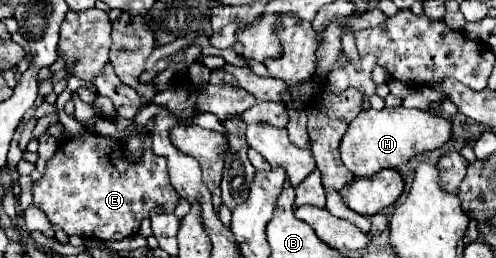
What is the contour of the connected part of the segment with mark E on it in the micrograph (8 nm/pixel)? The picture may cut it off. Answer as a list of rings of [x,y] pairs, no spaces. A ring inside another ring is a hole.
[[[85,133],[83,139],[65,139],[61,141],[55,155],[47,161],[45,175],[33,183],[33,197],[35,205],[45,211],[53,225],[59,225],[69,237],[79,235],[87,239],[101,239],[101,241],[119,241],[139,231],[141,221],[149,215],[153,207],[163,207],[165,211],[173,213],[177,205],[177,191],[169,183],[169,169],[167,159],[157,157],[149,151],[149,137],[145,141],[143,157],[137,165],[129,165],[123,157],[123,147],[113,143],[109,137],[97,133]]]

